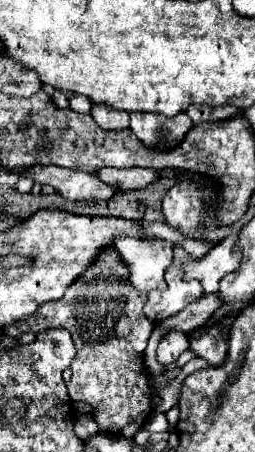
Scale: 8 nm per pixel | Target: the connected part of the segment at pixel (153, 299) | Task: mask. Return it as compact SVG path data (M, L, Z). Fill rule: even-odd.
M175 246L173 252L175 252L173 264L169 266L169 270L165 274L167 290L165 292L149 292L147 300L145 300L145 306L143 306L145 316L155 324L159 324L165 318L175 316L187 304L197 302L203 296L201 284L181 280L181 266L185 262L189 262L191 256L185 250L181 250L179 246Z

